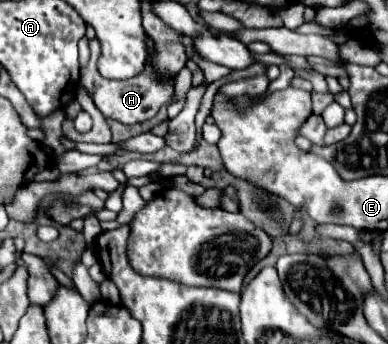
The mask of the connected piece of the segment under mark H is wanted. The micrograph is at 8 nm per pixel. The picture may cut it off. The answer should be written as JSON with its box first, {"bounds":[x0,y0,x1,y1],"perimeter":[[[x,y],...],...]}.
{"bounds":[80,36,174,122],"perimeter":[[[146,36],[146,46],[148,46],[148,58],[144,64],[144,70],[140,74],[136,74],[134,78],[128,80],[108,80],[98,72],[98,58],[100,58],[100,42],[98,38],[90,40],[90,62],[88,66],[84,66],[80,70],[80,84],[90,92],[94,104],[98,106],[98,110],[112,120],[118,122],[146,122],[150,120],[160,106],[164,106],[166,102],[172,100],[174,96],[174,80],[170,76],[162,76],[158,72],[158,68],[154,66],[154,54],[156,54],[156,42]]]}

